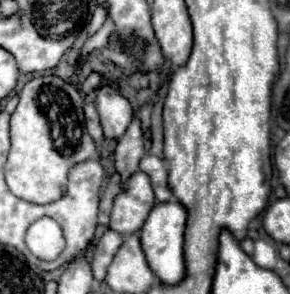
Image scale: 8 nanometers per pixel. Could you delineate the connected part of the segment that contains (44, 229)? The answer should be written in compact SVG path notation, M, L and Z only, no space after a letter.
M52 218L36 220L26 232L28 250L40 260L56 260L66 246L62 228Z

